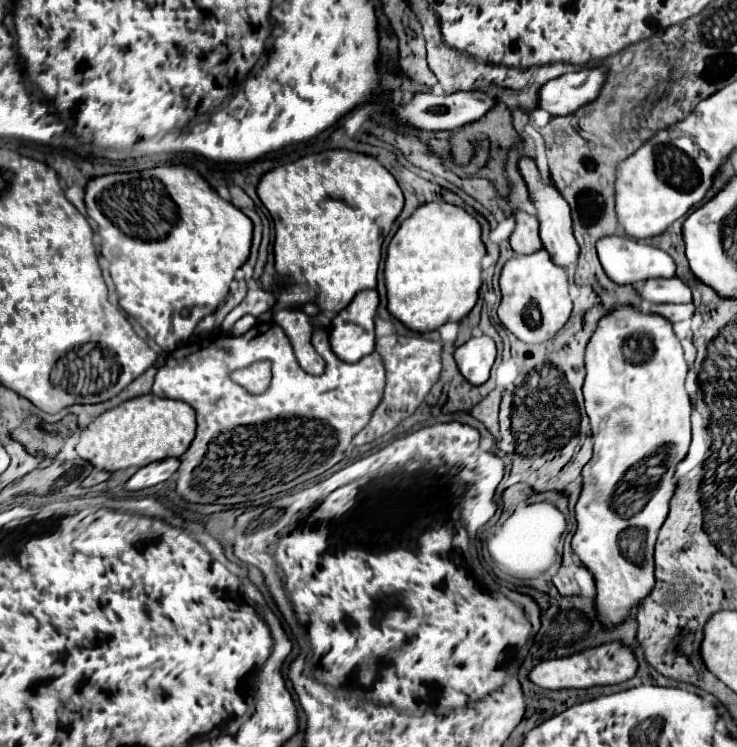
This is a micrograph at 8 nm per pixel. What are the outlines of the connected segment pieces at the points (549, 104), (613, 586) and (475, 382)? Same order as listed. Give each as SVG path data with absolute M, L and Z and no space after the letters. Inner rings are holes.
M584 68L550 80L540 90L540 106L552 116L574 114L578 108L594 102L604 88L606 68Z
M620 306L598 322L598 330L586 348L586 372L584 400L594 434L594 456L582 468L584 488L576 502L578 526L572 550L594 576L598 618L606 626L618 626L632 618L632 608L654 588L654 544L676 490L676 466L684 460L690 446L692 404L684 388L688 364L670 322L632 306Z
M490 336L472 338L454 352L454 358L460 374L472 386L482 386L488 380L490 368L496 360L496 344Z

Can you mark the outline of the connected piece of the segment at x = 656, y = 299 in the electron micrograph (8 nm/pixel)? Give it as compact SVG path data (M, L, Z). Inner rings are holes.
M650 278L638 288L638 294L650 304L692 302L690 288L680 278Z

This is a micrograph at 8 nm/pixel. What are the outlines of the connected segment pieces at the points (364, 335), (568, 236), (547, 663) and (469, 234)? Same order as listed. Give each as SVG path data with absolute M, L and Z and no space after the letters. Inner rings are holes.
M362 290L354 296L350 306L332 318L330 344L344 362L358 362L376 348L374 316L380 298L376 290Z
M522 158L520 160L520 172L528 184L530 190L530 200L534 202L536 210L538 210L538 222L540 222L540 238L544 242L544 248L548 250L552 262L560 268L564 268L568 272L568 276L574 276L576 266L578 266L578 242L572 234L572 220L570 220L570 206L568 202L558 194L558 190L554 190L552 182L546 182L538 170L538 166L534 164L534 160L530 158Z
M610 642L598 648L590 648L586 652L574 654L570 658L544 660L528 672L528 678L540 688L558 690L558 688L590 688L600 684L620 684L624 680L630 680L634 674L636 674L636 658L632 650L626 648L622 642Z
M448 202L422 204L402 222L386 252L388 310L414 332L430 332L446 322L460 322L478 302L486 246L476 218Z

